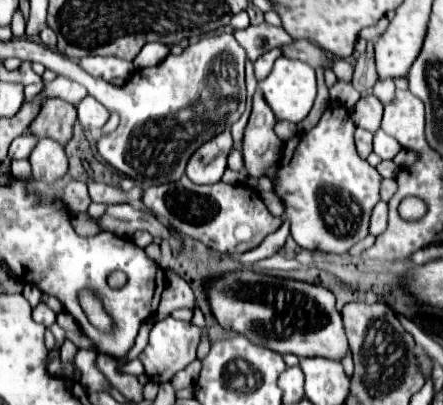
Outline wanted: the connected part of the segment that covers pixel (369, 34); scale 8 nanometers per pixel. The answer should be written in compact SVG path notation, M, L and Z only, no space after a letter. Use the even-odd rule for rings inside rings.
M381 18L377 24L373 24L373 26L369 26L369 28L363 28L363 30L359 32L359 36L365 38L365 40L375 40L375 38L379 38L379 36L385 32L387 24L389 24L387 18Z

